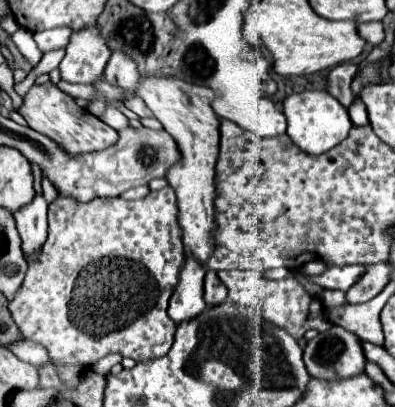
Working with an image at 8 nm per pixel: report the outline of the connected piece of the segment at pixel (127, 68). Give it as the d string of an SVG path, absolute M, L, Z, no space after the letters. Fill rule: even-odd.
M116 50L110 54L110 60L108 60L108 66L106 66L104 74L106 74L108 82L114 82L114 84L126 88L126 92L134 90L136 82L140 78L136 62L128 54L116 52Z

